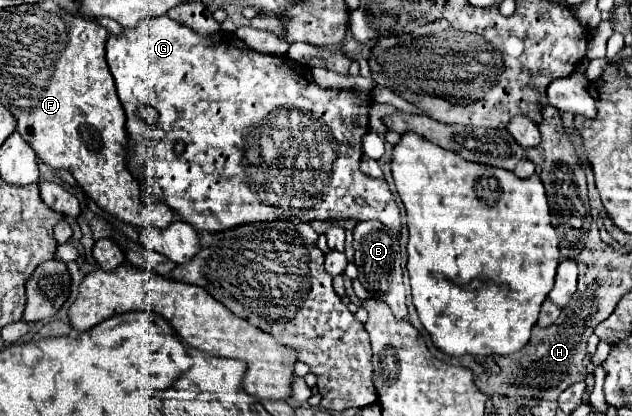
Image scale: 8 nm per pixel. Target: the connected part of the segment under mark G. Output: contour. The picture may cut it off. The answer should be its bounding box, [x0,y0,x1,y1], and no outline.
[107,18,401,234]

